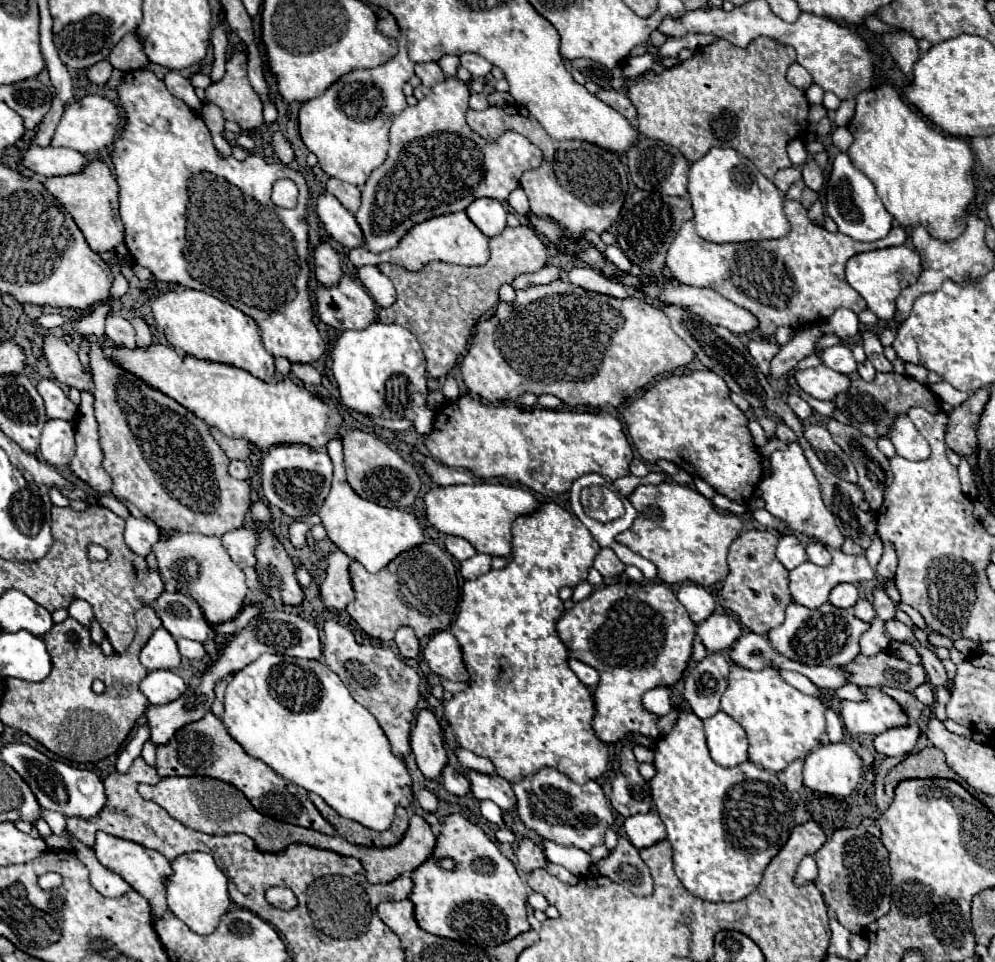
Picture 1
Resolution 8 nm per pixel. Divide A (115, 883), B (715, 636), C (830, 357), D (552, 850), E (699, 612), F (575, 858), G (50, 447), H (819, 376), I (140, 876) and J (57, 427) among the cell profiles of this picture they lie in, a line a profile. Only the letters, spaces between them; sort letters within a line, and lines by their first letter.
A
B
C
D F
E
G J
H
I

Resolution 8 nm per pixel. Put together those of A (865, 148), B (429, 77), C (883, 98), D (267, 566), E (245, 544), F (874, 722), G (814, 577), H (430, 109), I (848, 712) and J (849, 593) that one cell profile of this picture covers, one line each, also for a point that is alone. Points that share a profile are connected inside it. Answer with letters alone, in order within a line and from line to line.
A C
B
D
E
F I
G
H
J

